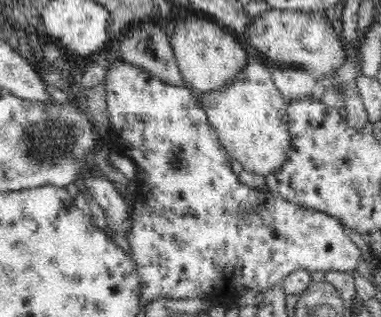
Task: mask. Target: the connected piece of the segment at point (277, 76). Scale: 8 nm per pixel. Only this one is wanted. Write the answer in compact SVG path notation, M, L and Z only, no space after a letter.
M281 66L272 69L271 75L274 84L286 101L311 97L317 83L316 74L309 74L305 69L286 69Z

